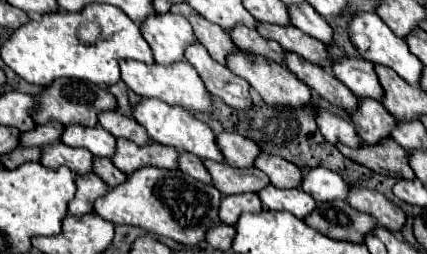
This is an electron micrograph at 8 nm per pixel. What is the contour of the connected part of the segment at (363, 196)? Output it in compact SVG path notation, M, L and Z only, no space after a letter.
M351 186L349 190L349 198L347 202L365 214L371 214L379 226L391 230L391 232L399 232L405 222L407 222L407 214L395 206L393 202L389 202L383 194L375 192L375 190L365 190L365 188L355 188Z

